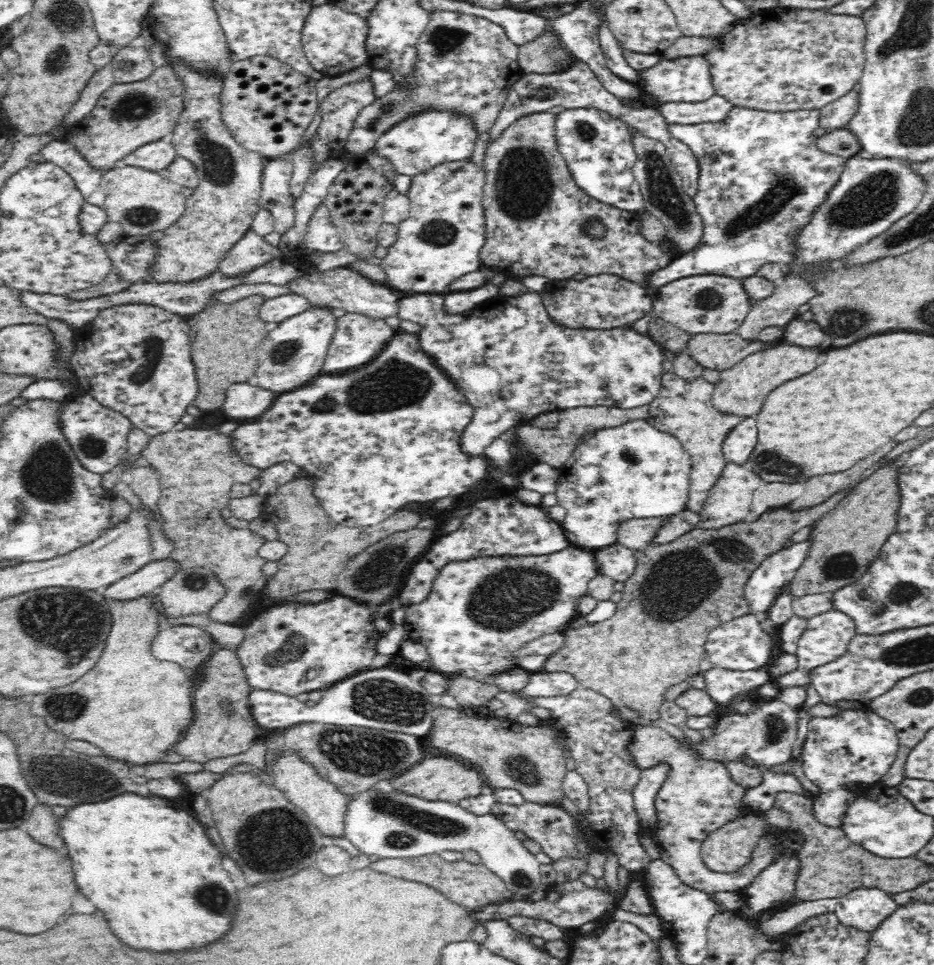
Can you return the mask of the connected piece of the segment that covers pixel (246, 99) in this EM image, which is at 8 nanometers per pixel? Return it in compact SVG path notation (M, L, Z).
M258 54L244 60L235 59L222 80L220 118L230 135L246 150L274 158L290 152L319 108L317 80L292 68L276 56Z

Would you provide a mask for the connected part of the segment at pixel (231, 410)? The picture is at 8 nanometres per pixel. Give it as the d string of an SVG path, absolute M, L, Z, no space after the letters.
M232 384L224 400L224 412L230 418L254 418L266 412L278 396L271 390L250 384Z

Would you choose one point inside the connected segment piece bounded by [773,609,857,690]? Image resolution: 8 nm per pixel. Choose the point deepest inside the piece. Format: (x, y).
(827, 635)

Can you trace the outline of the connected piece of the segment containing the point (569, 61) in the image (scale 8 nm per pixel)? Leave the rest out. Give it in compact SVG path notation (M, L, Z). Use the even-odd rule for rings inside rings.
M546 28L534 40L519 47L518 62L522 74L554 74L569 69L576 62L576 58L561 43L557 34Z

